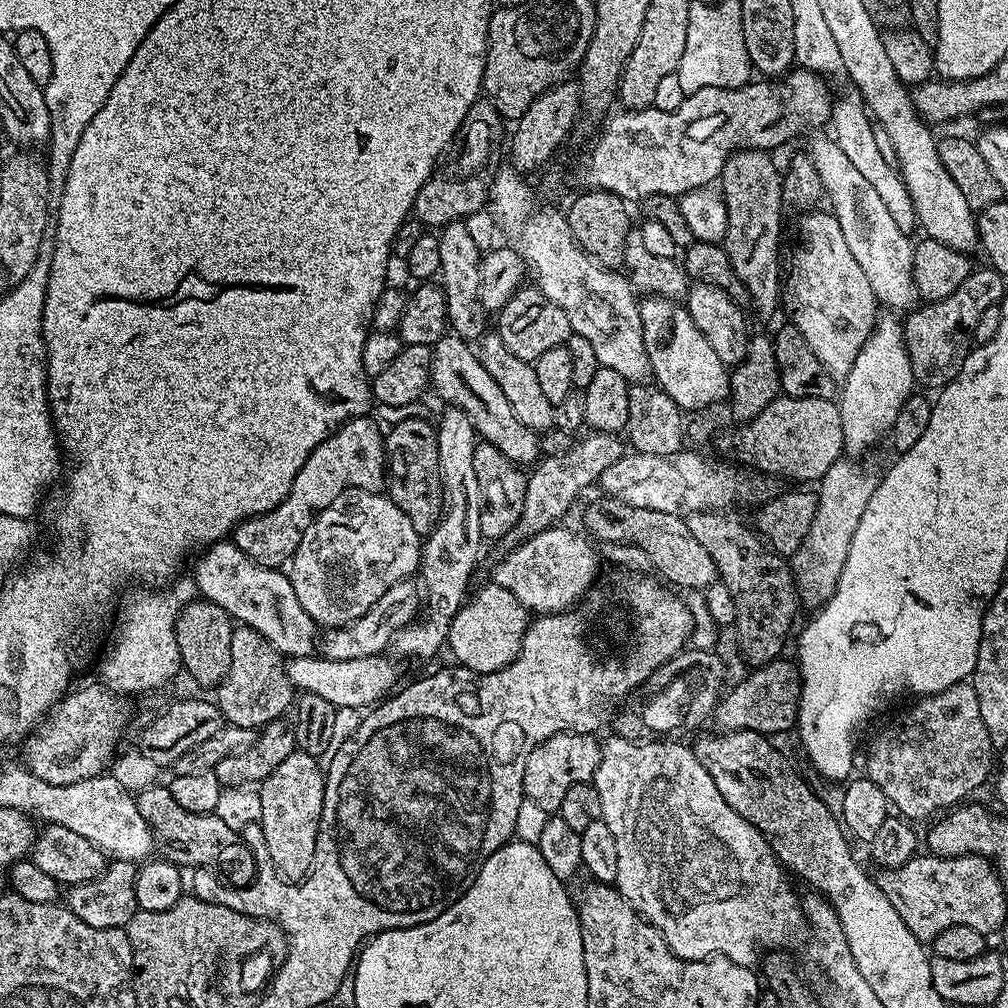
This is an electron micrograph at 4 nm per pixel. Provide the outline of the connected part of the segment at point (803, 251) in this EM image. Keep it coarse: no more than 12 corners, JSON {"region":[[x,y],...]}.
{"region":[[805,211],[782,308],[833,378],[878,301],[831,211]]}

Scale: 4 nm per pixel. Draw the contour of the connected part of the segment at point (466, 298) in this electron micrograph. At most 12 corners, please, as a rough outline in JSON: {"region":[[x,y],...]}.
{"region":[[465,221],[438,234],[440,287],[455,335],[479,341],[480,257]]}

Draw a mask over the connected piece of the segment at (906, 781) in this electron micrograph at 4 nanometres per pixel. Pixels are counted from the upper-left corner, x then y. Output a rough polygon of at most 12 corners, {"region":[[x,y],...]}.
{"region":[[976,687],[921,696],[868,748],[909,822],[967,801],[992,768]]}

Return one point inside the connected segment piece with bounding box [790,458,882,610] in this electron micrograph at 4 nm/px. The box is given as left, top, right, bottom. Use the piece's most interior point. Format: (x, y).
(843, 491)

